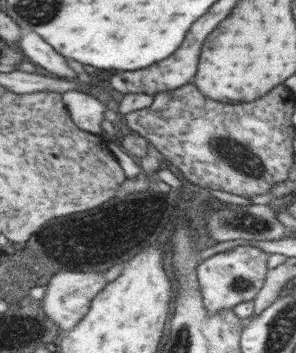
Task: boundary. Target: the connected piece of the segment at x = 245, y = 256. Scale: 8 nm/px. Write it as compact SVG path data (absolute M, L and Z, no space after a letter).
M235 246L229 250L211 255L202 260L196 267L196 276L200 285L200 294L207 315L215 315L221 309L235 307L238 303L248 302L262 289L265 277L265 261L268 253L259 250L259 247Z

